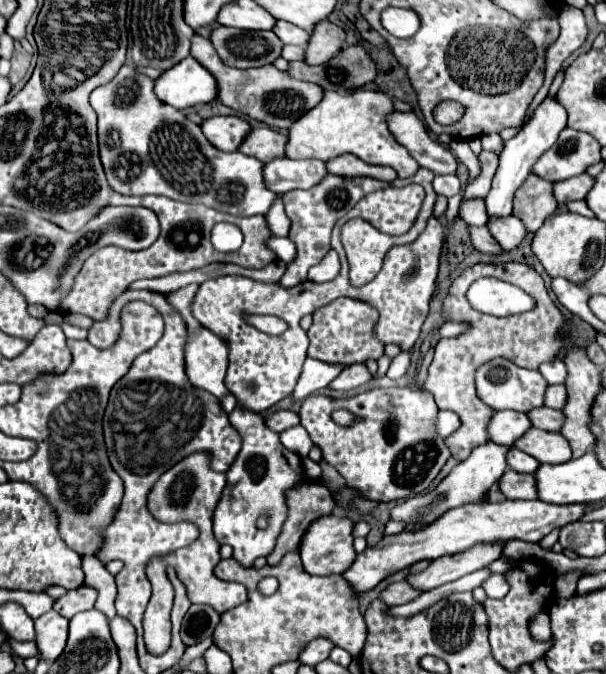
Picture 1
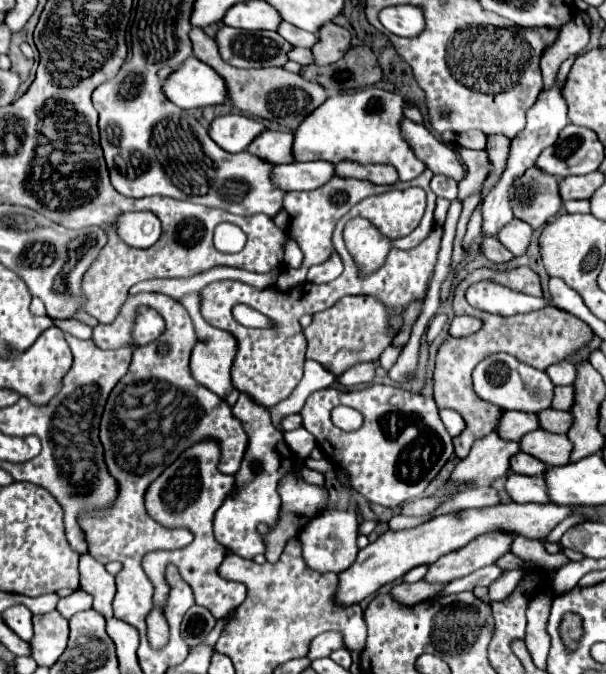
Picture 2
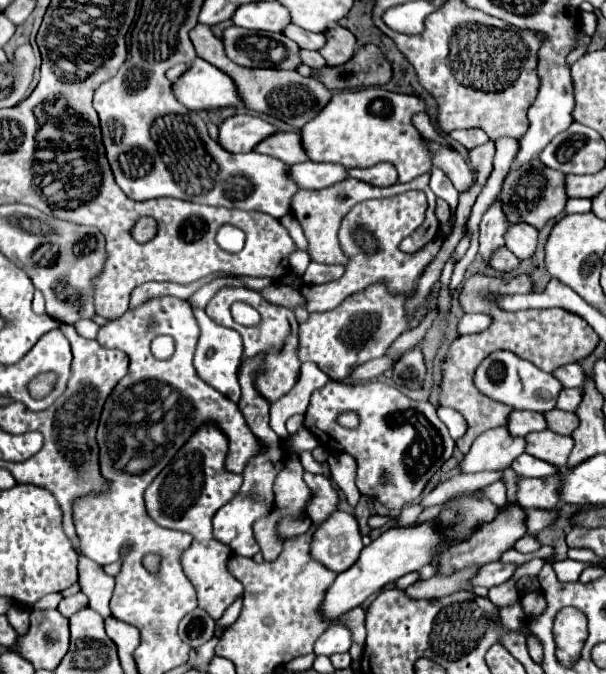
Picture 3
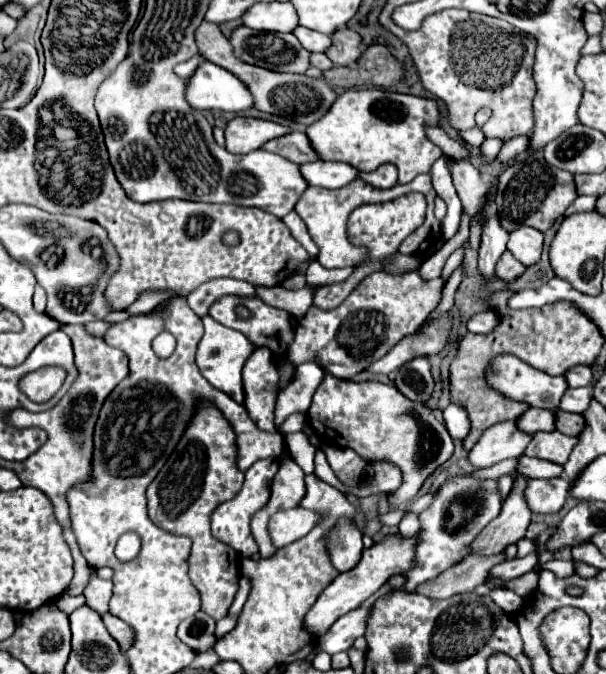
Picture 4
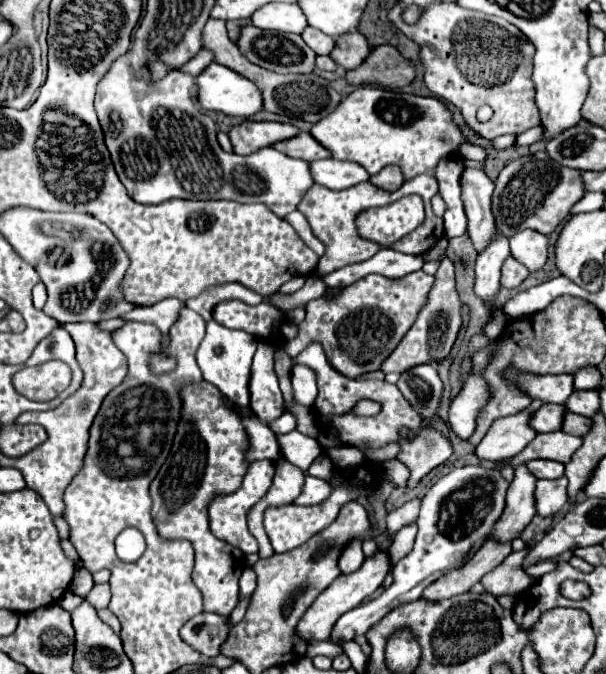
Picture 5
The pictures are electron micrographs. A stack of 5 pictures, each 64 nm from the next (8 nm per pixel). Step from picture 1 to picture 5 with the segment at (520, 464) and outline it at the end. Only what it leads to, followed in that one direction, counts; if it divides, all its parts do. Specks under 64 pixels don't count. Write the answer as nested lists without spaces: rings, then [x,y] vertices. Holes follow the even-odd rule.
[[[532,460],[532,462],[526,462],[526,466],[536,478],[562,478],[564,476],[564,464],[560,462]]]

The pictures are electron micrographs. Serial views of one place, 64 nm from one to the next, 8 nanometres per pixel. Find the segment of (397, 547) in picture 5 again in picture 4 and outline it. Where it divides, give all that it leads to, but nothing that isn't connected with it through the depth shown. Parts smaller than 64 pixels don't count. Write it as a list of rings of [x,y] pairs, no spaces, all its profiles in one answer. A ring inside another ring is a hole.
[[[406,514],[404,520],[400,522],[398,530],[400,530],[400,534],[404,534],[404,536],[414,536],[414,534],[418,532],[418,516],[416,516],[416,514]]]

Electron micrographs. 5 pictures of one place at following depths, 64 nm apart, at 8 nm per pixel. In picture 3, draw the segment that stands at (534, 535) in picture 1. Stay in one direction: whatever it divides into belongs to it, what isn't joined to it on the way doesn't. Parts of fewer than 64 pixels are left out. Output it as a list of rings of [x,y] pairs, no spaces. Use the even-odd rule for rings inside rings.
[[[526,510],[526,526],[530,534],[538,534],[546,526],[550,526],[558,516],[558,510]],[[424,522],[424,524],[412,526],[412,528],[402,528],[402,526],[388,528],[370,546],[366,546],[360,552],[360,558],[352,568],[338,574],[334,584],[328,588],[328,594],[324,596],[320,616],[324,616],[324,620],[328,620],[328,622],[340,618],[342,614],[360,606],[368,596],[382,590],[388,582],[394,582],[396,578],[400,578],[408,572],[420,570],[424,564],[430,562],[430,558],[436,552],[440,552],[442,544],[444,544],[444,536],[438,532],[436,522]]]

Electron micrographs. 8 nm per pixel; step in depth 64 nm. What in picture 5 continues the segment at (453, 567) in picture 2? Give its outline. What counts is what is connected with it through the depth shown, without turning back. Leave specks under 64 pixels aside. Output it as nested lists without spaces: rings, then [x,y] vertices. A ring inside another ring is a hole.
[[[524,464],[518,466],[514,472],[514,480],[508,488],[506,510],[502,518],[494,524],[492,538],[514,540],[520,536],[520,532],[530,524],[530,520],[536,514],[534,488],[536,488],[536,478],[532,476],[532,472],[528,472]]]

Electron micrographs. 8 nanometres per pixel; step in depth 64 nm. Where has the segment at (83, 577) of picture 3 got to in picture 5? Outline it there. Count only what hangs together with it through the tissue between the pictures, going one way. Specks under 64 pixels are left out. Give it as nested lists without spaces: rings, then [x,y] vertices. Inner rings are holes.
[[[96,584],[96,586],[92,588],[92,592],[86,596],[86,600],[88,600],[96,610],[106,608],[108,602],[110,602],[110,586],[108,586],[108,584]]]

